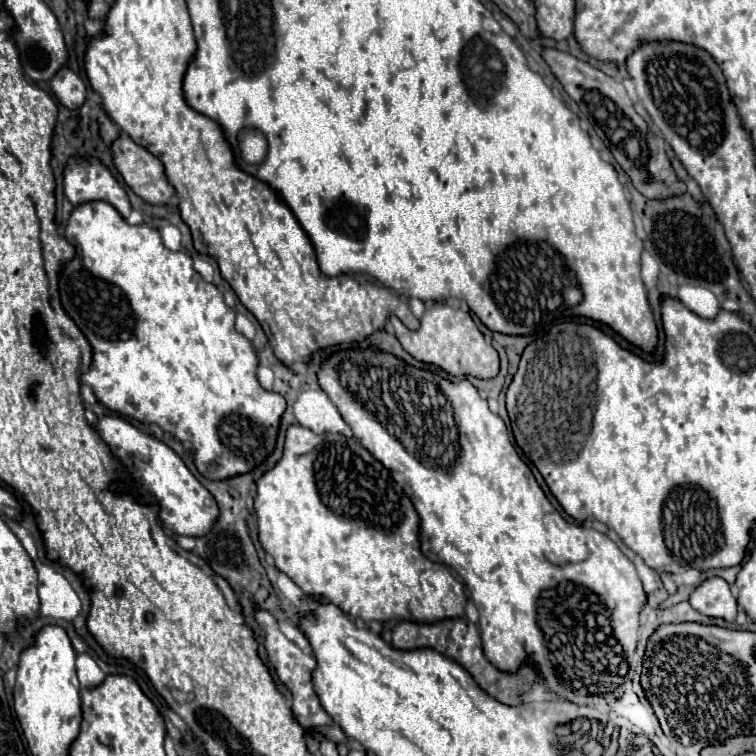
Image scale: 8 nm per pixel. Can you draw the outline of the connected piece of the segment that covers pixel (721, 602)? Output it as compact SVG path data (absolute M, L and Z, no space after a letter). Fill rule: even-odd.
M724 578L702 580L690 594L690 604L712 618L734 620L736 618L736 598L730 592L730 584Z

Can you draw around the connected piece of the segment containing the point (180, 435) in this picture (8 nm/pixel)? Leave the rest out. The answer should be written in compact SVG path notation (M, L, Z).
M96 200L96 202L84 202L80 206L76 206L70 212L70 218L64 226L64 238L74 246L76 254L72 260L68 260L62 270L60 270L60 302L64 306L64 312L76 322L76 326L80 328L80 332L86 336L86 340L92 346L92 364L88 368L88 372L84 372L80 376L82 384L88 384L92 388L92 392L96 394L96 398L108 406L110 410L140 420L140 422L154 422L158 424L164 432L174 434L180 442L188 440L192 442L194 450L196 450L196 468L202 476L206 478L214 478L214 480L222 480L234 474L242 474L248 472L250 468L254 468L258 462L262 462L266 458L268 452L274 450L276 444L276 436L278 436L278 420L282 416L282 412L286 410L286 400L276 394L276 392L268 392L264 390L258 380L256 380L256 368L258 368L258 358L256 352L250 344L250 340L246 336L242 336L236 330L236 314L232 308L226 306L222 292L206 282L192 266L192 258L186 252L172 252L162 244L160 232L156 228L150 228L148 224L128 224L120 212L104 202L104 200Z

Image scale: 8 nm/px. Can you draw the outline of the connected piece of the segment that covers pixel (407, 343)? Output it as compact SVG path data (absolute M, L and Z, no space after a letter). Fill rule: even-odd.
M432 302L432 306L426 306L418 330L408 330L396 316L390 316L390 324L402 348L420 362L436 364L454 376L472 374L478 378L492 378L498 374L498 352L484 340L476 322L464 308L454 308L448 302Z

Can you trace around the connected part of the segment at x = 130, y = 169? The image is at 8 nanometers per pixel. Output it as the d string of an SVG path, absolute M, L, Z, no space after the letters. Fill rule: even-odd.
M122 134L112 144L114 164L126 184L150 204L166 204L174 194L174 186L164 174L164 164L130 136Z

